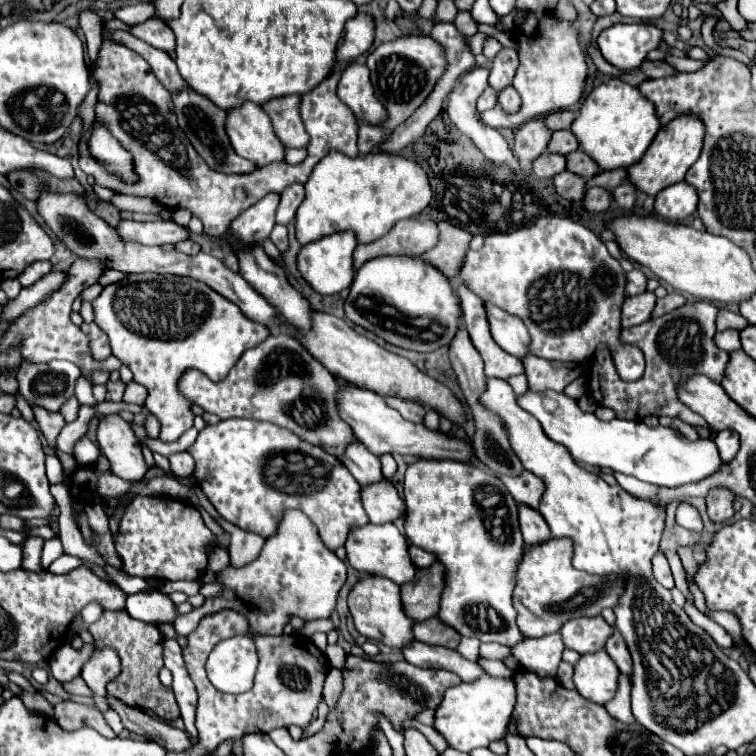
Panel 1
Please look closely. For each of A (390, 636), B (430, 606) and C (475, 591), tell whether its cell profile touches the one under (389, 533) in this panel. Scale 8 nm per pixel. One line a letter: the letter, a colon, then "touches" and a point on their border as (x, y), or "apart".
A: touches (382, 575)
B: touches (411, 580)
C: touches (406, 538)

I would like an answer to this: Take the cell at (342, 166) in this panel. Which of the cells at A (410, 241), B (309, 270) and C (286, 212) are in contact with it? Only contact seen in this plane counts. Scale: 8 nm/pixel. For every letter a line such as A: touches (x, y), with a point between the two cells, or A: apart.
A: touches (389, 230)
B: touches (333, 233)
C: touches (300, 203)

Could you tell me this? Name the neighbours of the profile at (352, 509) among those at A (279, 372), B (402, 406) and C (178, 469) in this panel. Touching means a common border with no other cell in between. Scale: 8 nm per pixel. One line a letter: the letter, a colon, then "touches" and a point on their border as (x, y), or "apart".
A: touches (285, 429)
B: apart
C: touches (193, 460)

